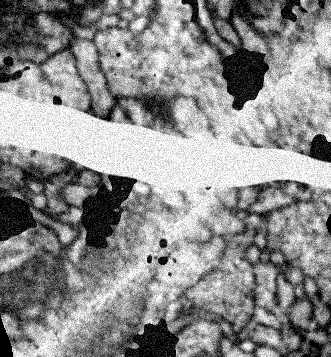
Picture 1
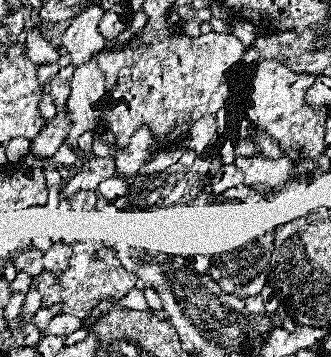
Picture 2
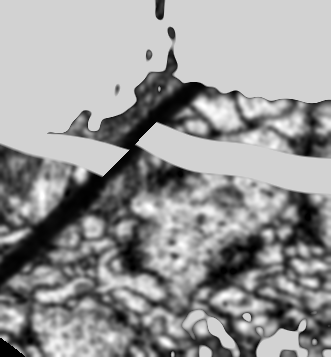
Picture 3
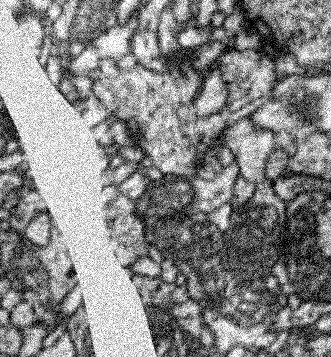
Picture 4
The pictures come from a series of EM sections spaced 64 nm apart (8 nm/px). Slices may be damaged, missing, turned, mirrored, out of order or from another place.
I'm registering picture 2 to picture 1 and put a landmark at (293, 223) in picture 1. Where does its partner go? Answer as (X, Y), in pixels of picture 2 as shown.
(26, 193)

